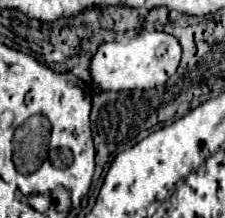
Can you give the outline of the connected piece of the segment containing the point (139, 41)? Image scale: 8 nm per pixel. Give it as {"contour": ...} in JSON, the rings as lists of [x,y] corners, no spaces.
{"contour":[[[141,30],[127,42],[103,42],[97,54],[91,58],[90,75],[92,83],[103,91],[151,90],[169,80],[181,62],[181,44],[173,34],[159,30]]]}

